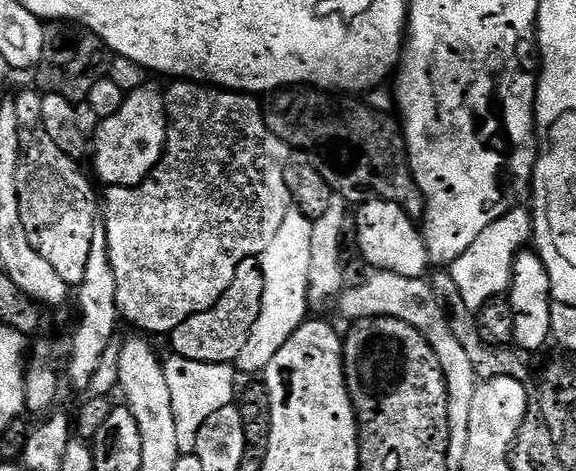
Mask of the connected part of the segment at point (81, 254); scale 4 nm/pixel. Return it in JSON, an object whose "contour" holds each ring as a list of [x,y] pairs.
{"contour":[[[44,133],[39,134],[39,139],[24,137],[20,141],[20,149],[22,152],[20,152],[18,172],[16,173],[16,193],[20,197],[20,221],[24,221],[24,233],[28,233],[28,241],[32,245],[32,249],[36,249],[36,253],[40,253],[40,257],[44,257],[44,261],[48,261],[48,265],[52,265],[52,269],[56,269],[56,274],[60,276],[60,281],[64,281],[68,285],[82,283],[84,279],[84,269],[88,266],[88,253],[92,253],[92,237],[94,236],[94,229],[100,219],[99,200],[98,203],[94,200],[94,195],[90,192],[89,181],[78,172],[79,164],[72,157],[68,157],[62,152],[60,148],[54,144],[52,137],[48,137]]]}

